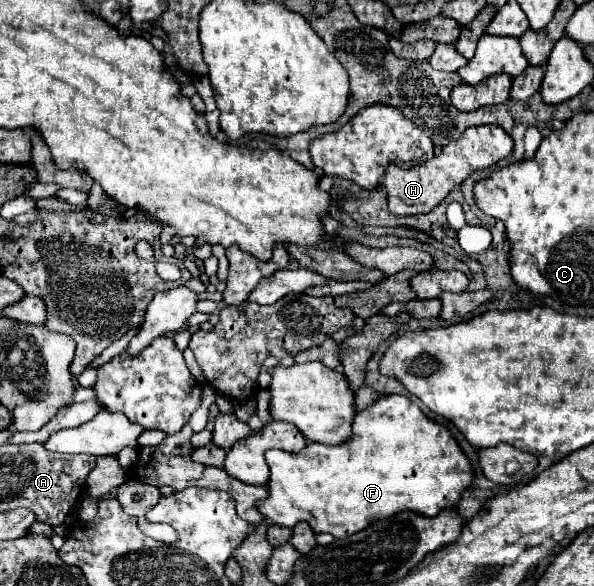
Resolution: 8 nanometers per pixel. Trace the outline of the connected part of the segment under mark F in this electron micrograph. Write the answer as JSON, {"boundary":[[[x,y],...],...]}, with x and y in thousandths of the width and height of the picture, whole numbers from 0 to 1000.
{"boundary":[[[652,672],[625,686],[594,713],[594,747],[574,761],[517,758],[500,775],[456,765],[446,771],[453,795],[453,846],[433,857],[436,874],[470,898],[493,901],[500,891],[517,891],[527,908],[554,908],[564,918],[591,915],[618,901],[628,887],[655,884],[678,870],[695,870],[712,881],[732,881],[746,867],[769,863],[776,836],[793,829],[796,809],[786,778],[759,747],[759,737],[722,717],[685,676]]]}

